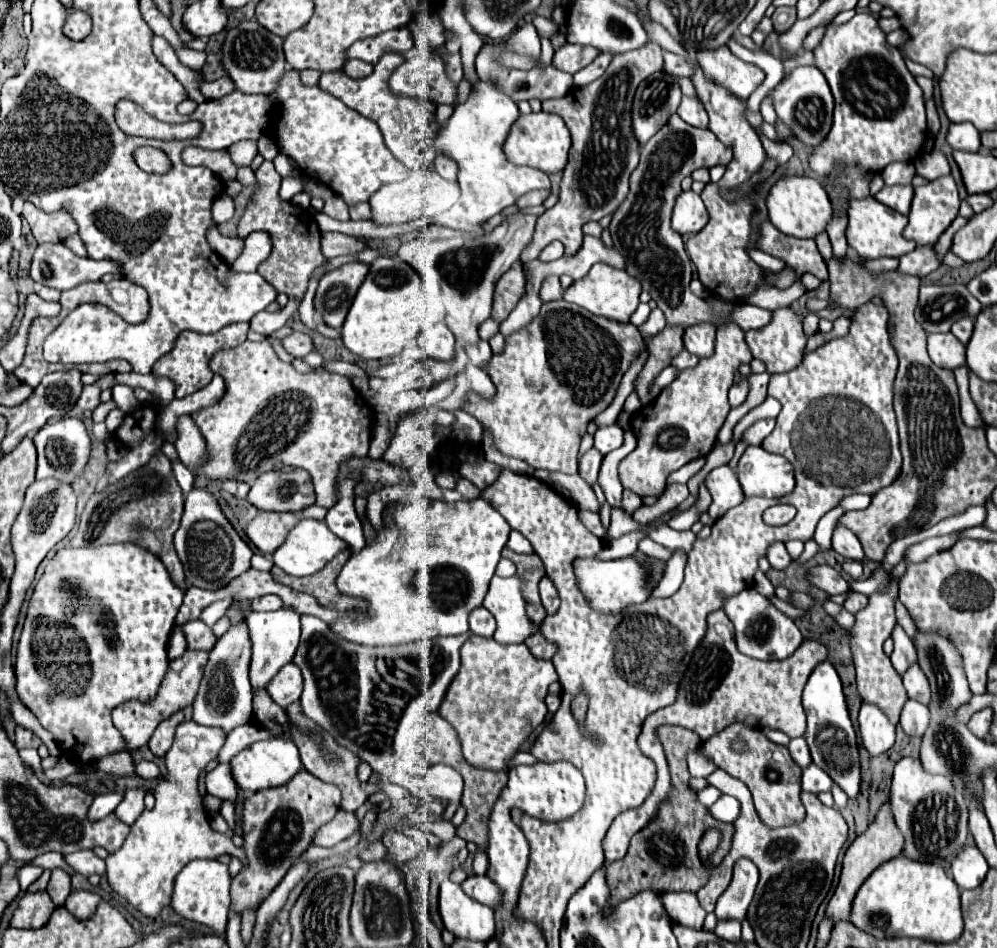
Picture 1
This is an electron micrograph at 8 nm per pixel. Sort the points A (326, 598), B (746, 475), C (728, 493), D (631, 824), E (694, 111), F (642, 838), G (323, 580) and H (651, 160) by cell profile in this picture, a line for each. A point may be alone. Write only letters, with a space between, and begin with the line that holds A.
A G
B
C
D
E
F
H

